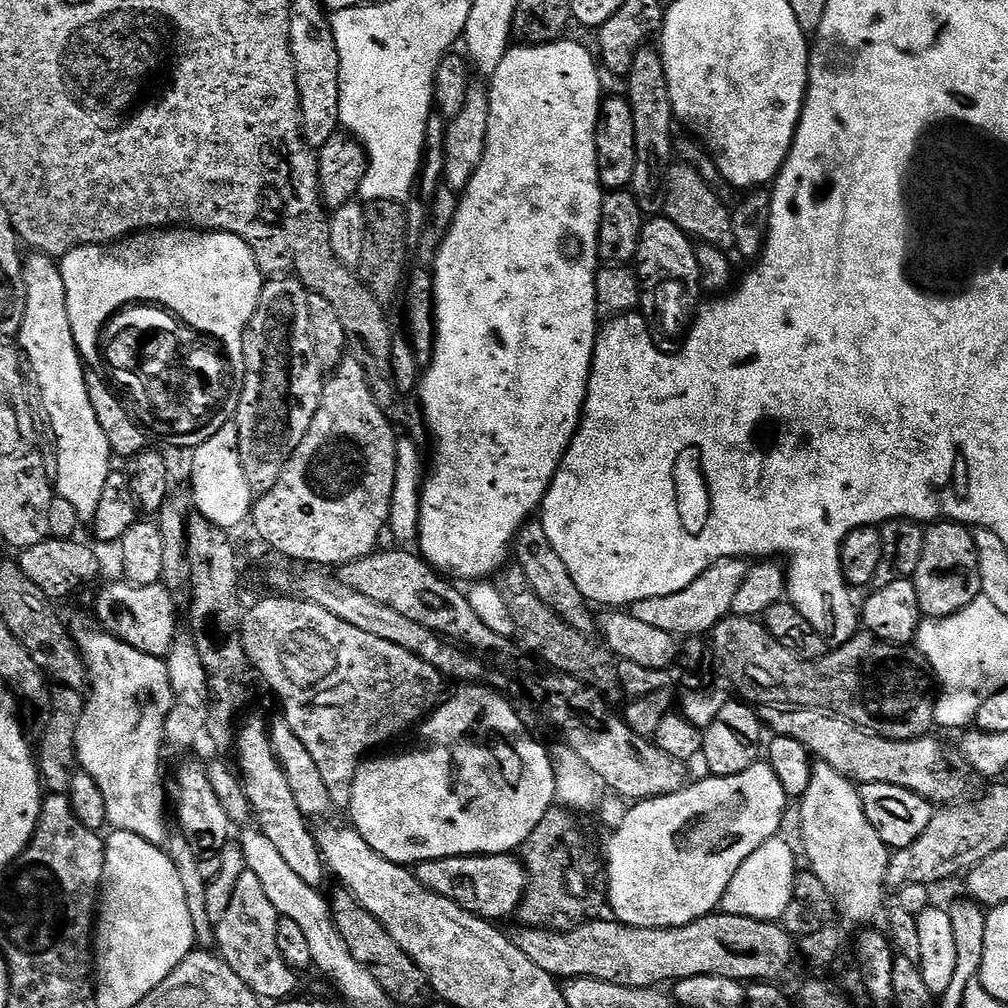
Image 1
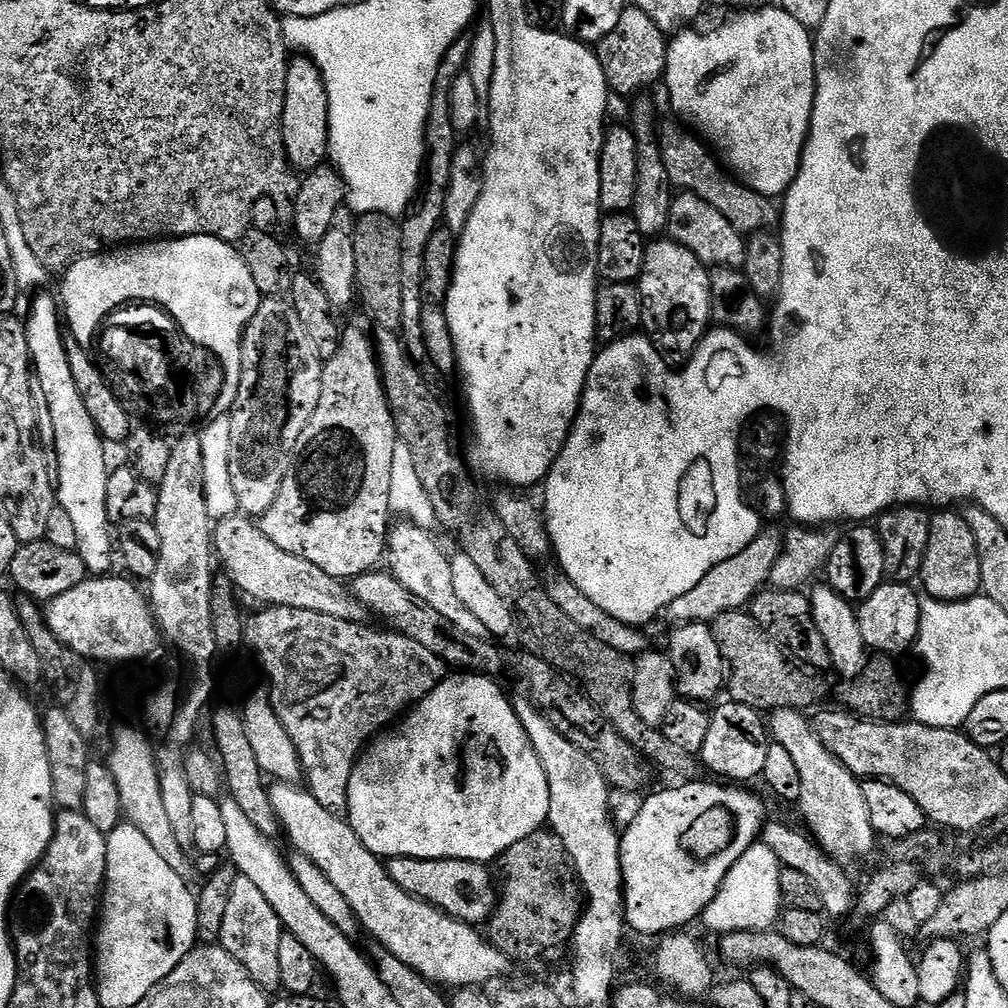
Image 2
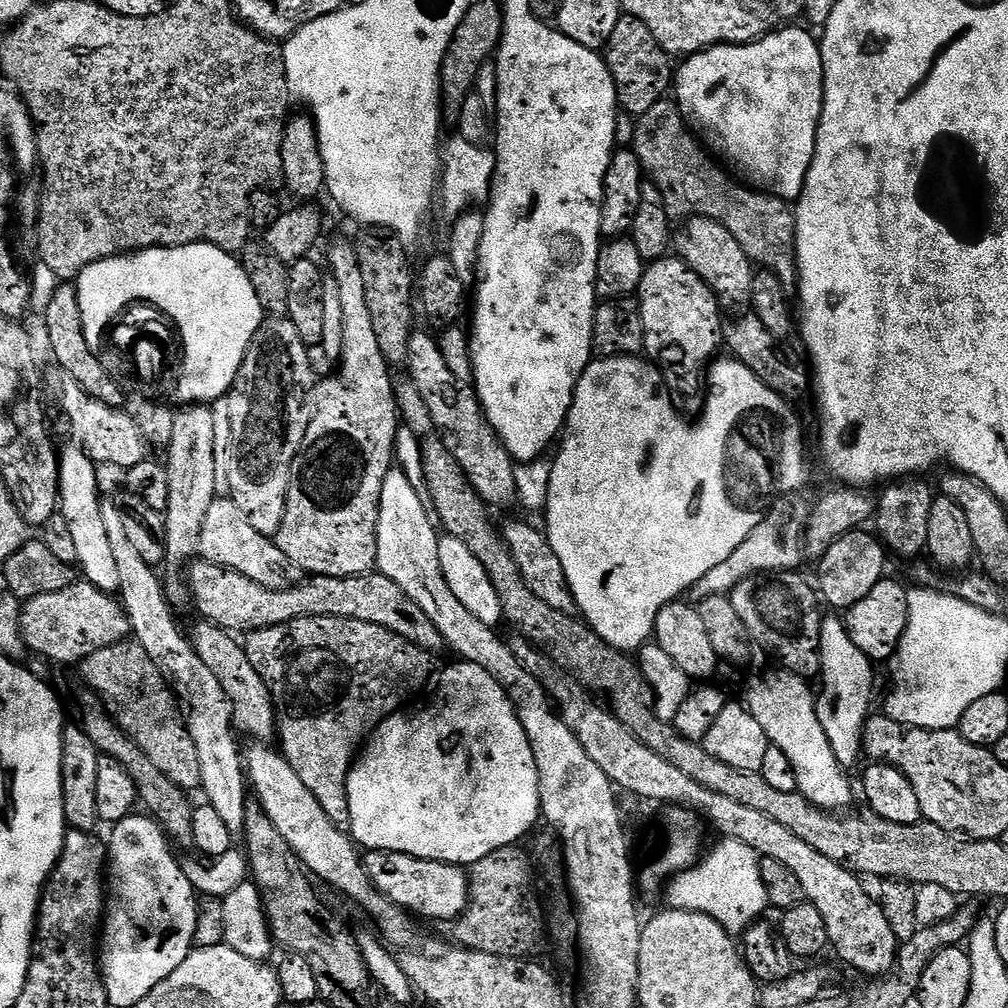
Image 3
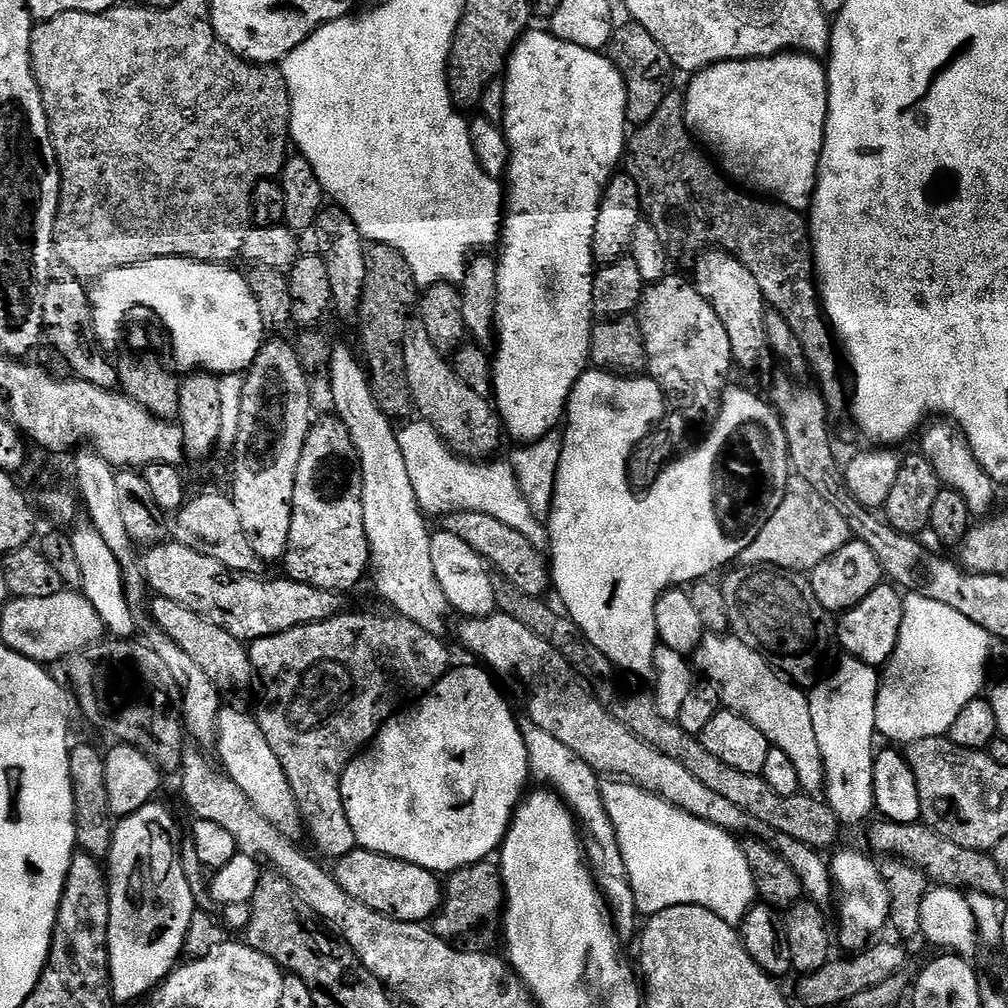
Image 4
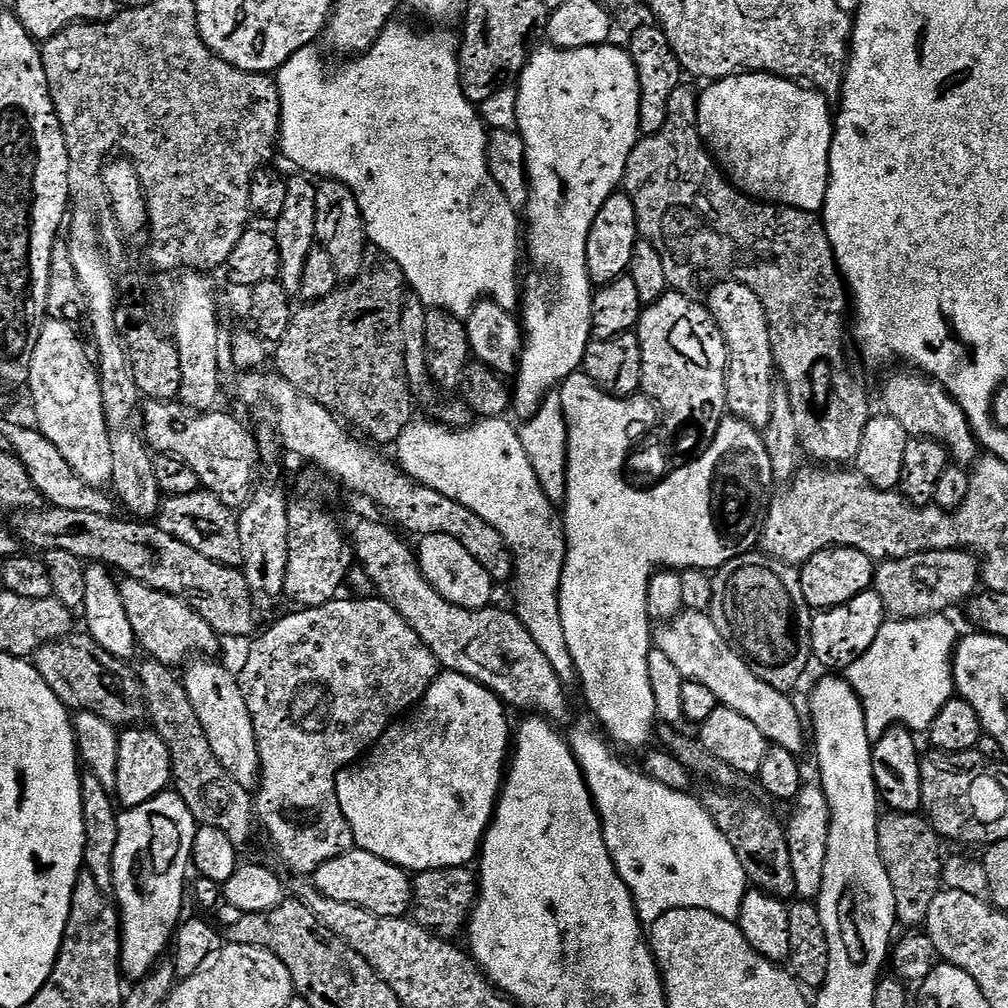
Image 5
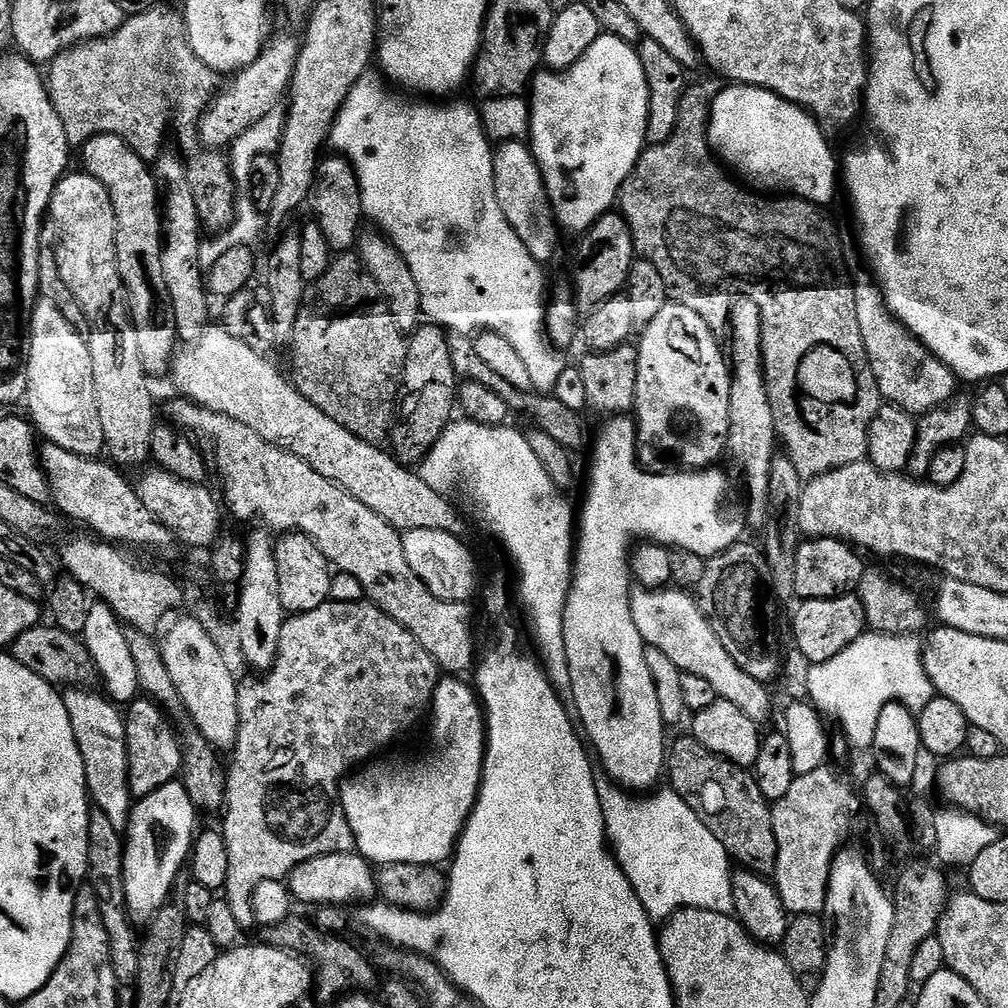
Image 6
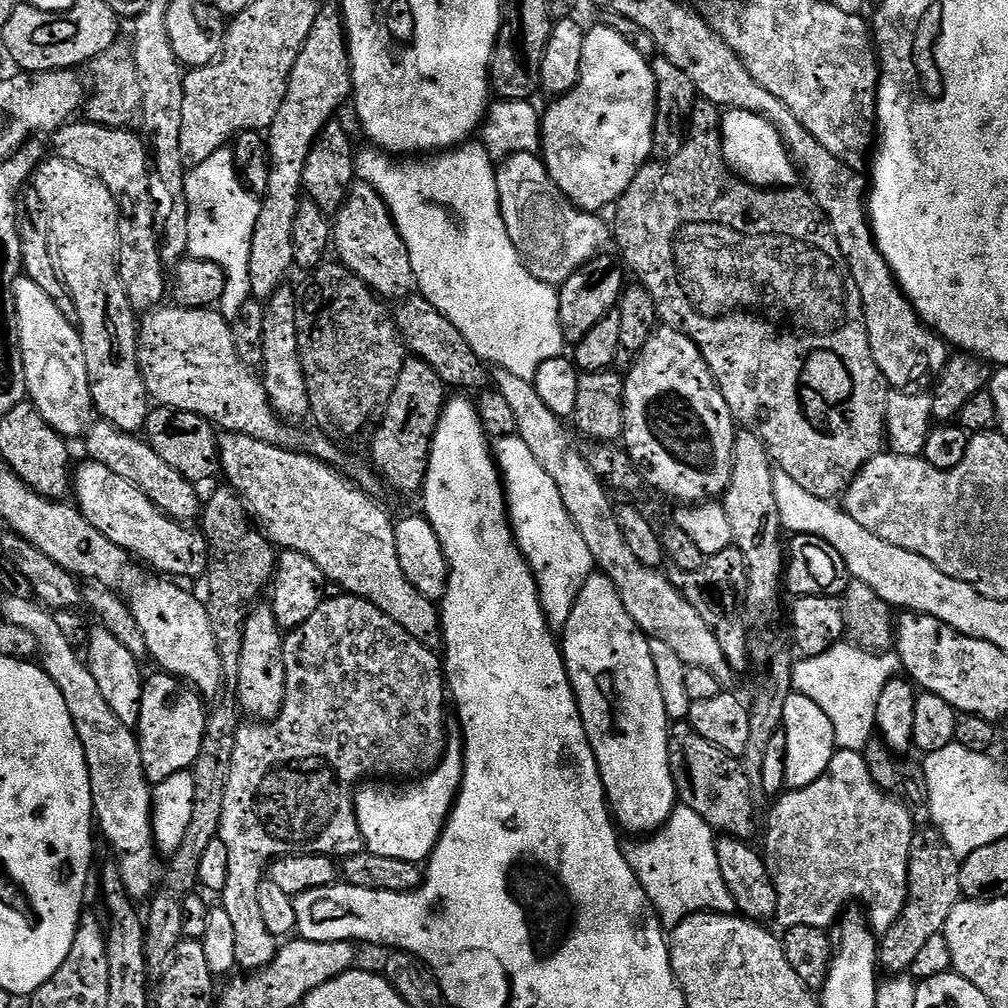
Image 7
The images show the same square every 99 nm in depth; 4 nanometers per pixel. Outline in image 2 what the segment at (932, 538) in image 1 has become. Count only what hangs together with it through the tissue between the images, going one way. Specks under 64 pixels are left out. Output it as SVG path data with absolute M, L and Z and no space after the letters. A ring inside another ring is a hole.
M940 510L932 516L930 522L930 542L926 546L926 558L920 567L919 583L924 584L923 591L931 598L940 601L962 601L979 595L982 582L982 562L978 562L978 546L966 518L956 510Z

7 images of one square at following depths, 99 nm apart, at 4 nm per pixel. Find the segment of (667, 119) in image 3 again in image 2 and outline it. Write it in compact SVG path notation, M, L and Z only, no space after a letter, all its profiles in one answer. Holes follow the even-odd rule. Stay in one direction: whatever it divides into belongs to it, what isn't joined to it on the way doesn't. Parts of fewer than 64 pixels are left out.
M661 123L658 128L660 157L662 162L666 162L666 174L672 185L685 192L694 193L702 198L702 202L710 202L710 206L714 206L714 210L718 210L718 214L722 214L722 218L726 218L726 222L730 222L730 226L734 226L734 230L741 234L775 229L778 224L777 205L775 208L772 205L775 203L769 197L758 194L753 188L747 188L729 175L699 135L693 134L683 123L675 123Z

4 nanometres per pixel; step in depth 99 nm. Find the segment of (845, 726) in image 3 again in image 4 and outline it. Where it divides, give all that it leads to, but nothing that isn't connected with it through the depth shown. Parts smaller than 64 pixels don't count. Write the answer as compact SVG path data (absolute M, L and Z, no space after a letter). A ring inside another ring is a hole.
M844 658L844 661L829 674L825 680L817 682L813 688L808 692L808 701L810 702L810 722L814 722L814 734L818 737L818 750L822 750L822 758L824 759L824 788L826 795L826 803L834 810L834 814L840 819L841 825L848 826L848 824L860 824L868 815L873 815L876 803L874 802L874 762L876 761L874 755L874 747L872 743L878 740L878 733L876 730L876 677L874 678L875 669L871 664L863 664L860 660L851 658Z

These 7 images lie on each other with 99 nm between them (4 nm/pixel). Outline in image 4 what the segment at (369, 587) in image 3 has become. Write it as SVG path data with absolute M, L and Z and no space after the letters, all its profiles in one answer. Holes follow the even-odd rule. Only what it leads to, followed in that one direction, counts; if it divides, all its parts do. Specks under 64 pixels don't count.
M175 542L154 544L145 552L148 553L140 556L140 569L144 572L145 585L151 591L153 588L156 596L165 596L170 598L170 602L178 602L178 606L186 606L186 610L194 610L194 614L206 618L206 622L214 622L214 626L226 630L226 634L245 642L282 634L286 630L294 630L303 624L317 624L323 620L329 620L341 615L346 608L345 597L339 592L322 590L310 586L306 582L287 578L259 580L261 578L259 575L230 570L226 566L222 566L222 562L218 562L206 554L198 554L198 550L185 544Z

